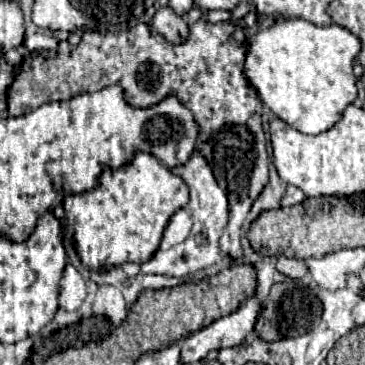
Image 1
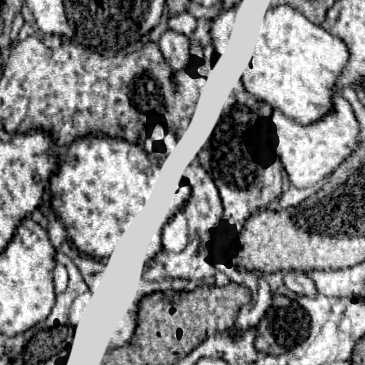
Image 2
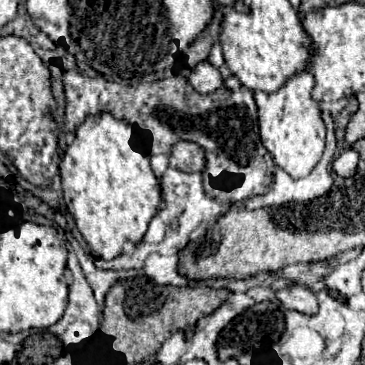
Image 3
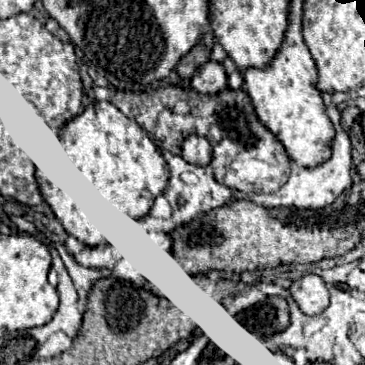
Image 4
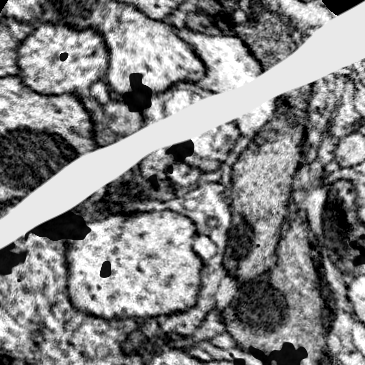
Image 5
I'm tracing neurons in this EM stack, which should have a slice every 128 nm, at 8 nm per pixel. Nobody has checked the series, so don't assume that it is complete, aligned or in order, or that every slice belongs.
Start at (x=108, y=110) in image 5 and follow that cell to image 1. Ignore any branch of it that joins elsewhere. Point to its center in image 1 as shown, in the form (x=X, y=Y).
(x=172, y=27)

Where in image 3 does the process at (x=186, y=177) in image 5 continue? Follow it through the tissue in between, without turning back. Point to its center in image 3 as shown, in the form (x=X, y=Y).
(x=187, y=156)

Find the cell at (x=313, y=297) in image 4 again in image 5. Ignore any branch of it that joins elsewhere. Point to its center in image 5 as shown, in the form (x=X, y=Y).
(x=352, y=149)

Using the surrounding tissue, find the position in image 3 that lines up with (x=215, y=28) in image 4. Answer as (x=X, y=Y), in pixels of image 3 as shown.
(x=216, y=42)

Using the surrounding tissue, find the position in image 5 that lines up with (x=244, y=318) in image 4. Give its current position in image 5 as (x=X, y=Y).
(x=329, y=221)

